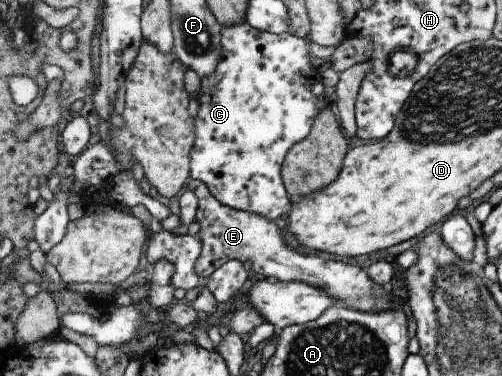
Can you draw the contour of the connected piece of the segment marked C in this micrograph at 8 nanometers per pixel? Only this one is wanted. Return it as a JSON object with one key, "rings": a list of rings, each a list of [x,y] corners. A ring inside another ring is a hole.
{"rings":[[[246,21],[230,26],[223,26],[221,30],[221,41],[219,44],[219,61],[217,67],[210,72],[208,76],[201,78],[201,90],[195,99],[199,102],[199,113],[195,118],[195,141],[190,151],[191,172],[190,176],[193,179],[201,180],[210,189],[216,200],[219,200],[226,206],[248,211],[252,214],[257,214],[266,217],[268,220],[274,221],[280,216],[286,216],[291,207],[291,198],[285,189],[282,177],[281,168],[284,162],[286,153],[290,150],[293,144],[304,140],[310,132],[315,116],[317,115],[318,99],[312,94],[311,86],[322,78],[322,67],[310,55],[309,52],[310,38],[307,35],[294,36],[286,33],[271,33],[268,31],[258,30],[250,26]]]}

